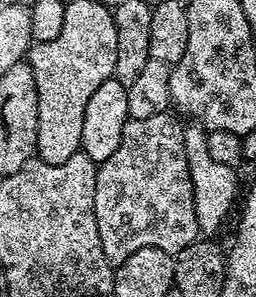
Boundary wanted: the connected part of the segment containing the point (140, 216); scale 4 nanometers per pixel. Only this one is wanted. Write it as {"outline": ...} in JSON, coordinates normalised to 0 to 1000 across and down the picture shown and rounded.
{"outline":[[[645,377],[617,391],[570,391],[570,404],[500,401],[477,431],[477,471],[430,539],[387,549],[367,633],[367,727],[383,741],[383,808],[398,808],[398,848],[441,889],[488,882],[539,835],[633,835],[676,862],[781,788],[758,721],[758,646],[746,633],[742,566],[715,508],[723,428],[684,380]]]}

